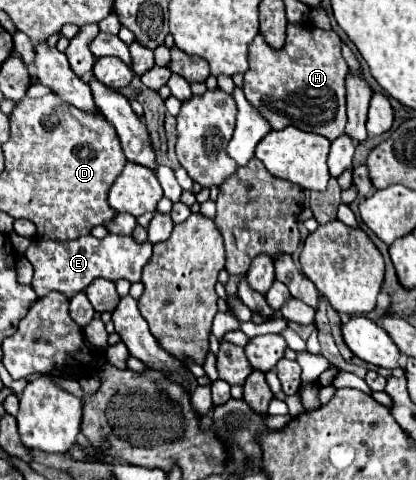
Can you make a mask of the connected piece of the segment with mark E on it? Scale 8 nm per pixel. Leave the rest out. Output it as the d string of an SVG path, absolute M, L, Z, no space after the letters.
M108 234L102 240L94 236L82 236L74 242L42 242L40 238L34 238L24 256L34 266L32 288L40 298L52 290L58 290L72 298L76 292L82 292L94 278L106 278L112 282L126 278L130 282L138 282L144 264L152 256L152 244L148 240L138 244L132 236L116 234Z

